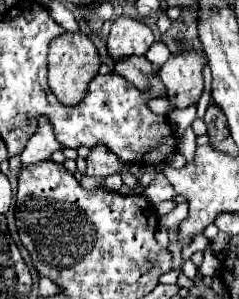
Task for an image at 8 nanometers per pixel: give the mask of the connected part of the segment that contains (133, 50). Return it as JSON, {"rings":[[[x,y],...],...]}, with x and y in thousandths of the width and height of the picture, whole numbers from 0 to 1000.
{"rings":[[[498,54],[456,107],[448,154],[456,154],[456,187],[473,201],[498,201],[515,187],[598,187],[623,154],[640,147],[649,120],[632,94],[565,60],[540,54]]]}

